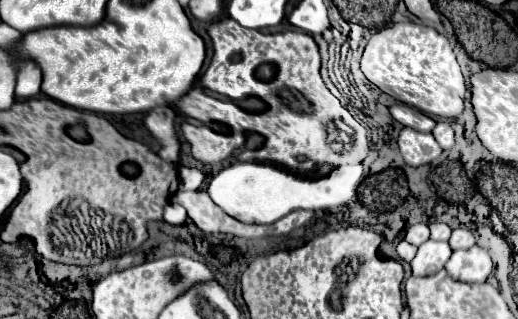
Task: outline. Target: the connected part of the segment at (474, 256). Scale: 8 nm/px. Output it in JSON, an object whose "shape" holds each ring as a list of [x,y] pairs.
{"shape":[[[471,246],[467,250],[455,250],[445,264],[445,270],[453,280],[459,282],[485,282],[493,270],[493,262],[487,250]]]}

